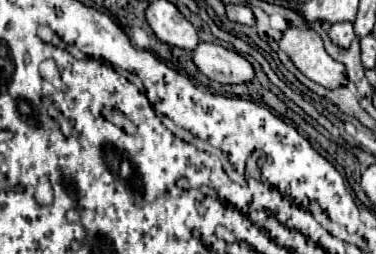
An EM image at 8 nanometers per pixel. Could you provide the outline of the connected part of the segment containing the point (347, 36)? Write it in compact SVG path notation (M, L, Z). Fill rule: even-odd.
M337 22L329 28L329 38L339 46L339 48L347 48L353 40L355 40L355 32L353 32L353 24L351 22Z

